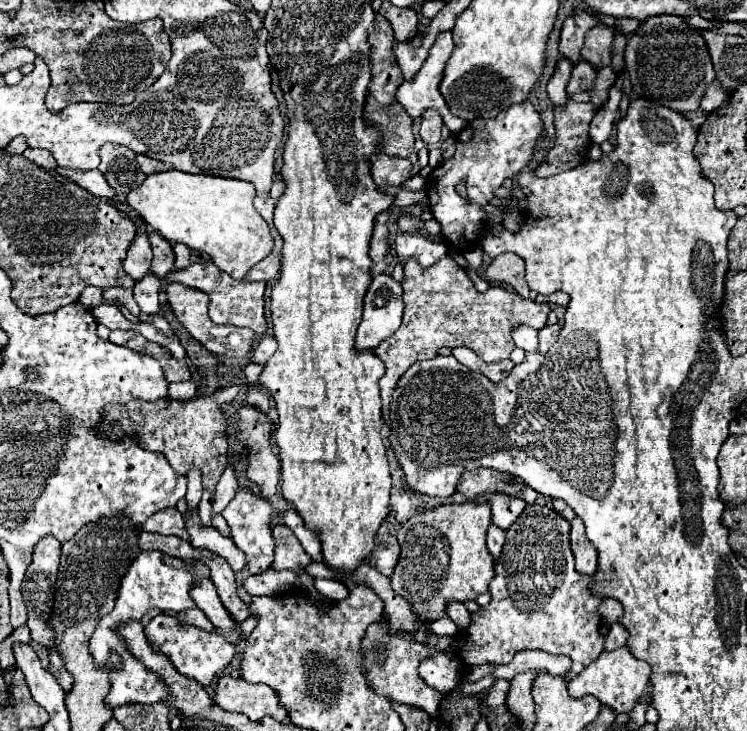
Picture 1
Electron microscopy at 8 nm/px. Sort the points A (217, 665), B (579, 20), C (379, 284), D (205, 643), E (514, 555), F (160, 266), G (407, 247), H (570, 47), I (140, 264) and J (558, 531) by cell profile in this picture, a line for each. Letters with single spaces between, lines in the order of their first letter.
A D
B H
C
E J
F
G
I

